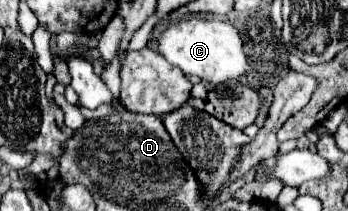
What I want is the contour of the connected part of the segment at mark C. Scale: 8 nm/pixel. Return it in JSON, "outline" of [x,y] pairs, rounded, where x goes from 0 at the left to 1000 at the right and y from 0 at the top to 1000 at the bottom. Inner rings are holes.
{"outline":[[[529,85],[471,142],[454,199],[454,246],[477,265],[489,303],[511,313],[529,351],[563,351],[609,408],[649,408],[661,389],[695,379],[713,351],[701,199],[667,114],[638,95]]]}

